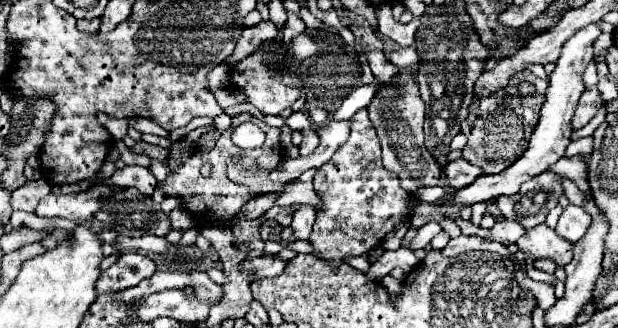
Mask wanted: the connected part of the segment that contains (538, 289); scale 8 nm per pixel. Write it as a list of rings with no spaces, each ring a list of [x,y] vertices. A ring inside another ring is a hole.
[[[519,267],[519,271],[517,271],[517,281],[519,281],[519,285],[523,285],[525,289],[533,291],[533,295],[535,295],[535,299],[537,299],[537,305],[539,305],[543,311],[547,311],[547,309],[551,309],[551,307],[555,305],[553,287],[549,287],[547,283],[537,283],[537,281],[529,279],[523,267]]]

